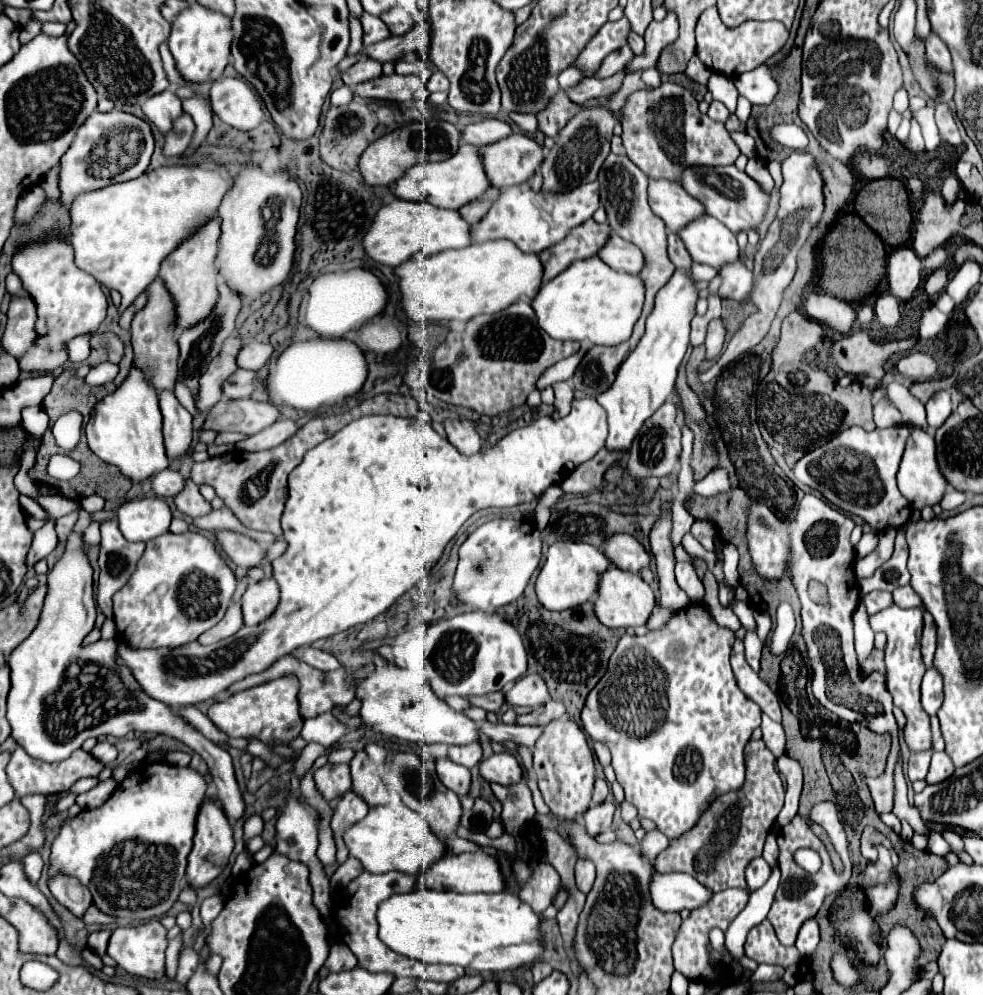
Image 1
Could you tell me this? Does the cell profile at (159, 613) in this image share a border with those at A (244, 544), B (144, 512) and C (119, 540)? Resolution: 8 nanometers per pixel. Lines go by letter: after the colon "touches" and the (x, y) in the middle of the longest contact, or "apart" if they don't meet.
A: touches (220, 551)
B: touches (158, 536)
C: touches (126, 582)

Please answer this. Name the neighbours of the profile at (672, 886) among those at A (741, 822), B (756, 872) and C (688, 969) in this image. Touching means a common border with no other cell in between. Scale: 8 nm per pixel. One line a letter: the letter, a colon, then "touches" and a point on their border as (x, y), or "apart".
A: touches (687, 874)
B: apart
C: touches (702, 904)

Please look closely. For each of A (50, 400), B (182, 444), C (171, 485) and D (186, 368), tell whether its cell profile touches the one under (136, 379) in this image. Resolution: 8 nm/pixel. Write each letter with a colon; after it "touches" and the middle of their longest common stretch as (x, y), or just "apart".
A: touches (100, 400)
B: touches (161, 428)
C: touches (160, 471)
D: apart

